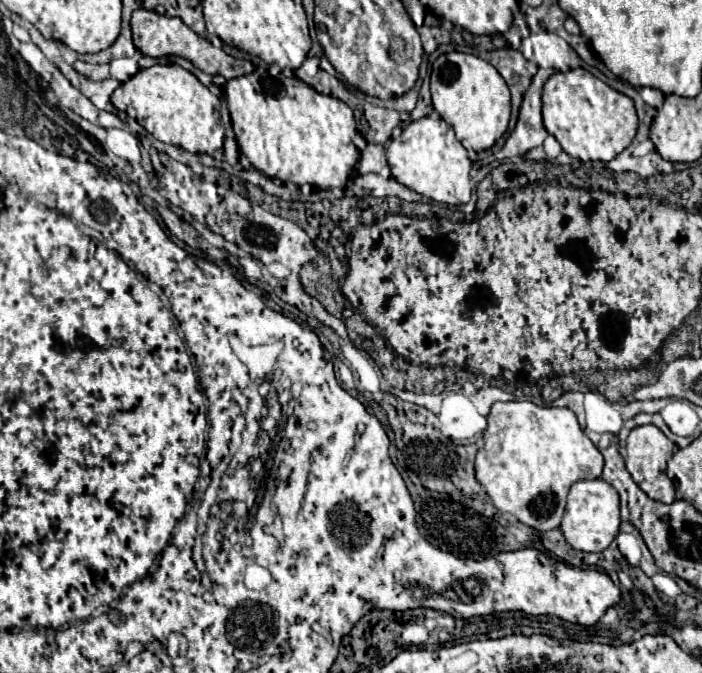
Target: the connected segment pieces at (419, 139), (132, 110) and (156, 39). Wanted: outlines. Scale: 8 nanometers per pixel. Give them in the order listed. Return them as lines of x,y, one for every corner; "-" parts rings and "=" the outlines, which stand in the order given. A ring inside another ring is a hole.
436,111
412,121
398,139
392,139
386,147
386,159
392,177
422,197
448,205
464,205
470,201
472,161
468,159
462,143
456,139
454,129
=
154,65
140,69
112,93
112,105
138,121
162,143
182,147
190,153
208,155
222,149
224,127
220,125
220,99
180,65
=
138,9
132,13
132,39
134,39
134,45
136,49
142,53
142,55
148,55
148,57
164,57
164,55
180,55
184,59
188,59
194,67
198,67
200,71
208,73
208,75
222,75
224,79
234,79
234,77
240,77
246,74
250,74
254,71
254,65
246,60
244,62
244,69
242,69
242,61
240,59
234,59
230,55
226,55
222,49
214,47
208,39
196,35
190,27
186,27
182,23
182,19
178,17
166,17
166,15
158,15
154,11
148,11
148,9

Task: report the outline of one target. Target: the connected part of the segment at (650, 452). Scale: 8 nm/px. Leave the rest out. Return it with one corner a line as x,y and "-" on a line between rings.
642,425
634,427
628,435
626,445
626,467
634,479
634,483
654,501
672,503
676,499
674,483
666,475
666,461
676,453
676,445
656,427
656,425

